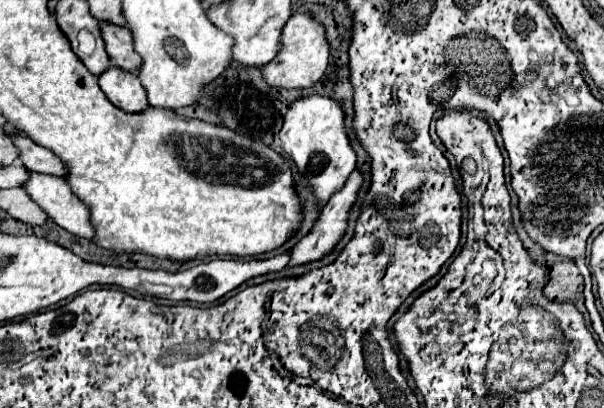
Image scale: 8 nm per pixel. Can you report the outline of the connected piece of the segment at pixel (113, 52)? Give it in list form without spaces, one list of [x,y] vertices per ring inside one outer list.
[[[105,20],[99,22],[99,28],[101,28],[101,36],[103,36],[103,42],[105,42],[105,48],[107,48],[107,54],[113,62],[113,66],[119,66],[127,72],[137,72],[141,58],[133,50],[133,40],[129,36],[129,28],[117,26],[117,24],[111,24]]]

